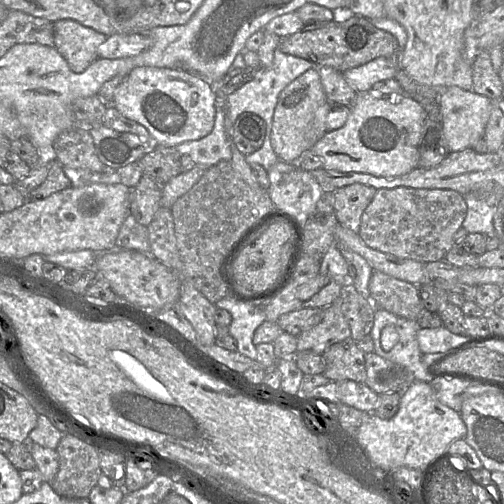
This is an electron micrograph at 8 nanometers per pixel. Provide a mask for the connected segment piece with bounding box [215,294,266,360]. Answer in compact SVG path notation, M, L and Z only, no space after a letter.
M229 294L215 303L216 308L228 311L232 321L229 334L237 342L237 351L252 360L257 359L256 346L253 344L255 330L266 321L264 305L236 301Z

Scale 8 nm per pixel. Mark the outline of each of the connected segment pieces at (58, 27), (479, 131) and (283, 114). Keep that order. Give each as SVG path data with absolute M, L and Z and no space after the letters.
M71 19L53 23L54 47L75 73L83 72L98 58L97 49L107 36Z
M458 86L434 87L438 89L442 125L450 152L473 148L484 138L485 128L489 120L492 100L474 91L466 91Z
M317 69L301 74L279 94L274 110L271 145L278 159L297 163L301 155L327 133L328 101Z

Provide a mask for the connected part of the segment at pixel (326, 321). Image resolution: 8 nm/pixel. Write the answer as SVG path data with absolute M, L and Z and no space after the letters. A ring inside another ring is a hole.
M336 304L324 308L323 319L297 336L297 352L311 351L322 355L330 346L351 338L348 322Z

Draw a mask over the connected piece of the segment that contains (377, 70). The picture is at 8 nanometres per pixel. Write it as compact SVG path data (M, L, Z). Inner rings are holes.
M379 57L364 65L346 70L342 74L350 87L361 93L369 92L379 81L394 78L396 73L397 68L390 59Z

